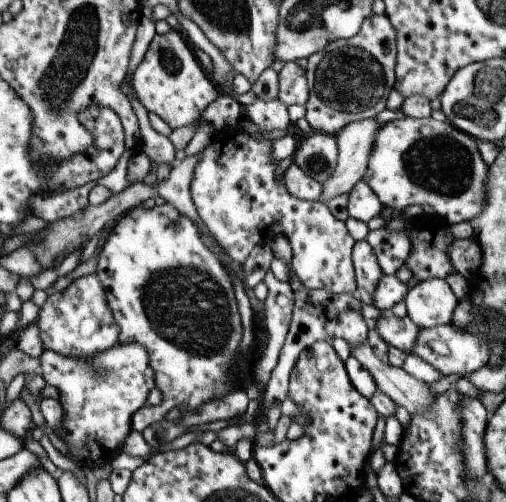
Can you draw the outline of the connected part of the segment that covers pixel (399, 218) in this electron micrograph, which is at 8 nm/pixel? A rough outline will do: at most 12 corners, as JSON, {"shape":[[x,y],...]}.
{"shape":[[383,206],[389,232],[405,232],[403,265],[417,282],[456,272],[447,254],[450,224],[422,213],[407,220]]}

